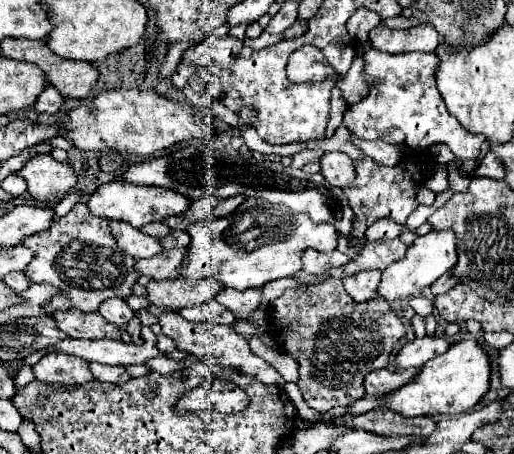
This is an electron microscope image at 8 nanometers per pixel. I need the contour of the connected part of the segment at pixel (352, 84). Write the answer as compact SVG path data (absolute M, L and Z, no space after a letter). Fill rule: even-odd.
M355 56L349 74L337 82L348 105L359 102L365 94L369 94L369 90L365 90L365 78L361 78L361 66L365 66L365 62L361 62L361 56Z

